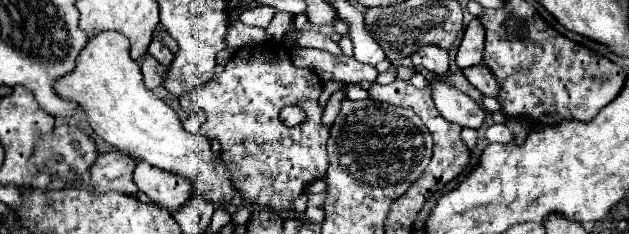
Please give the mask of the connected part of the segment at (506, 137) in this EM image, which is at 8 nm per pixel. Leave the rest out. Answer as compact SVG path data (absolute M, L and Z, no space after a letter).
M493 124L491 128L487 128L485 136L489 142L501 142L501 144L509 144L515 138L505 124Z

